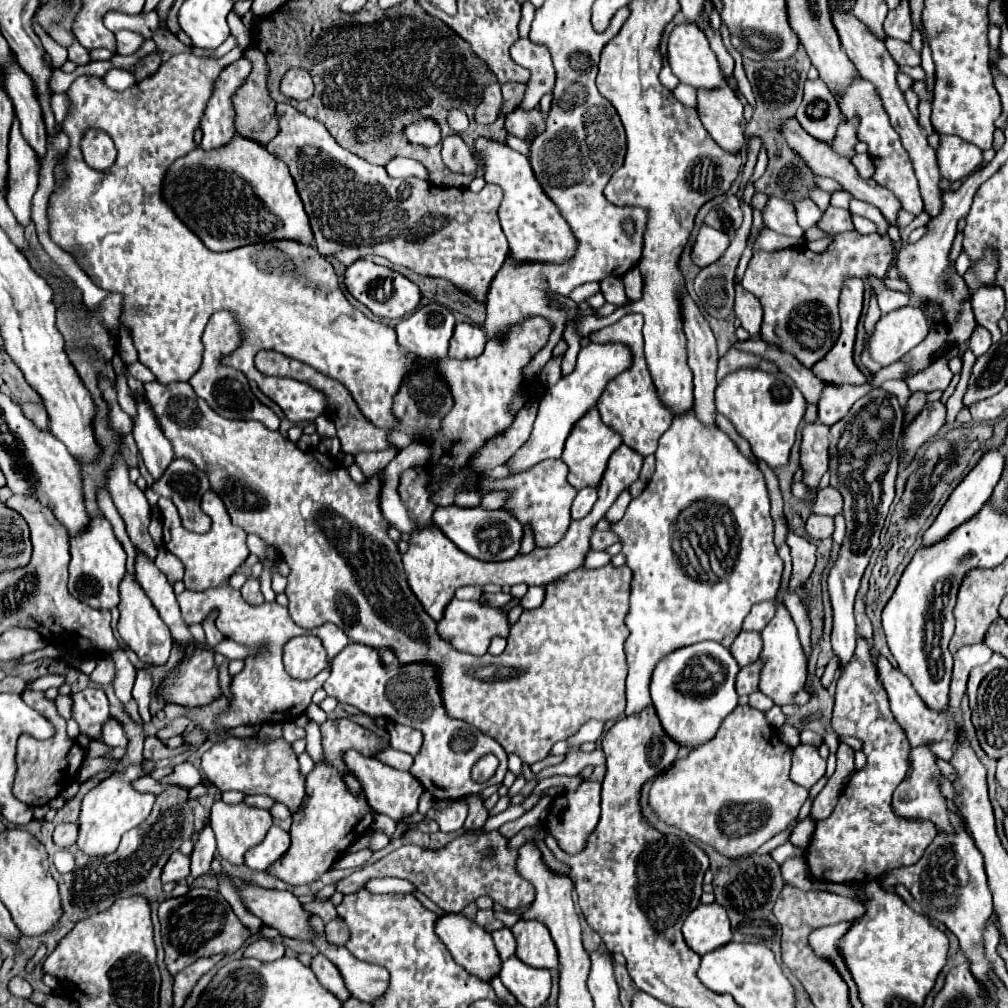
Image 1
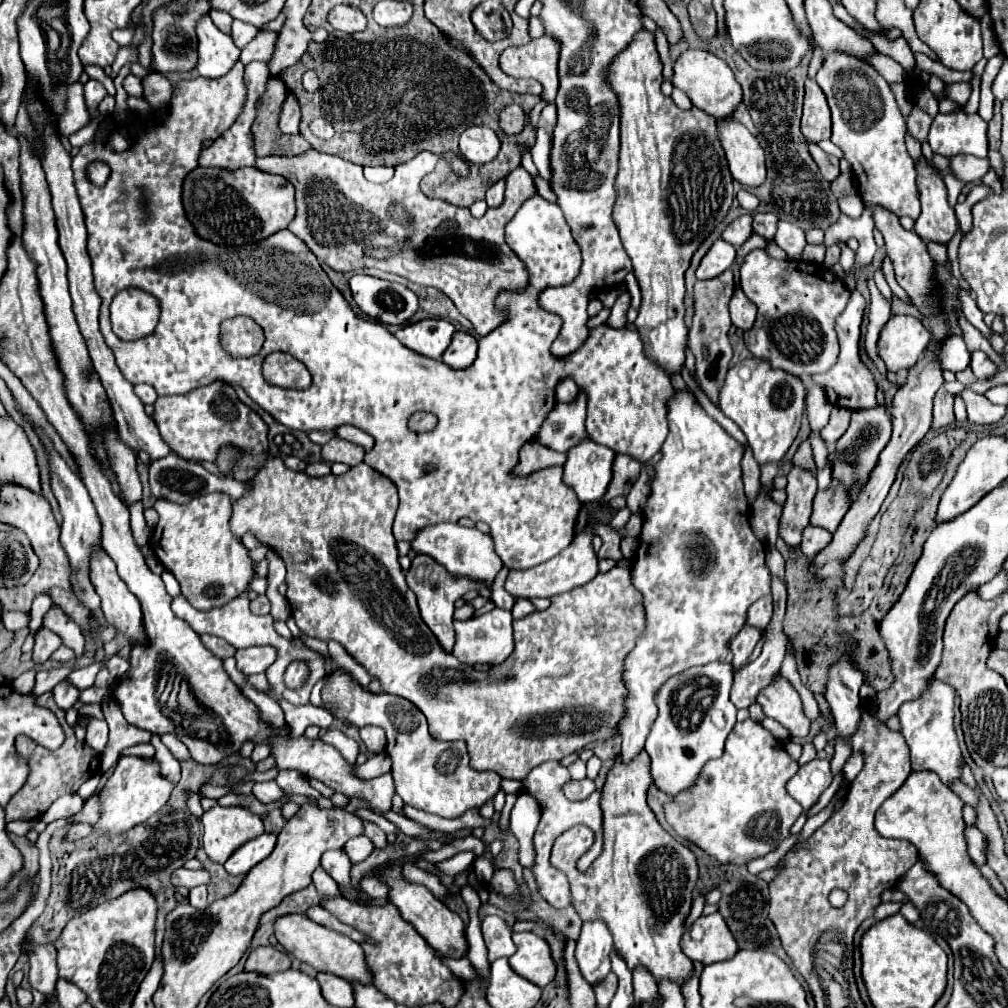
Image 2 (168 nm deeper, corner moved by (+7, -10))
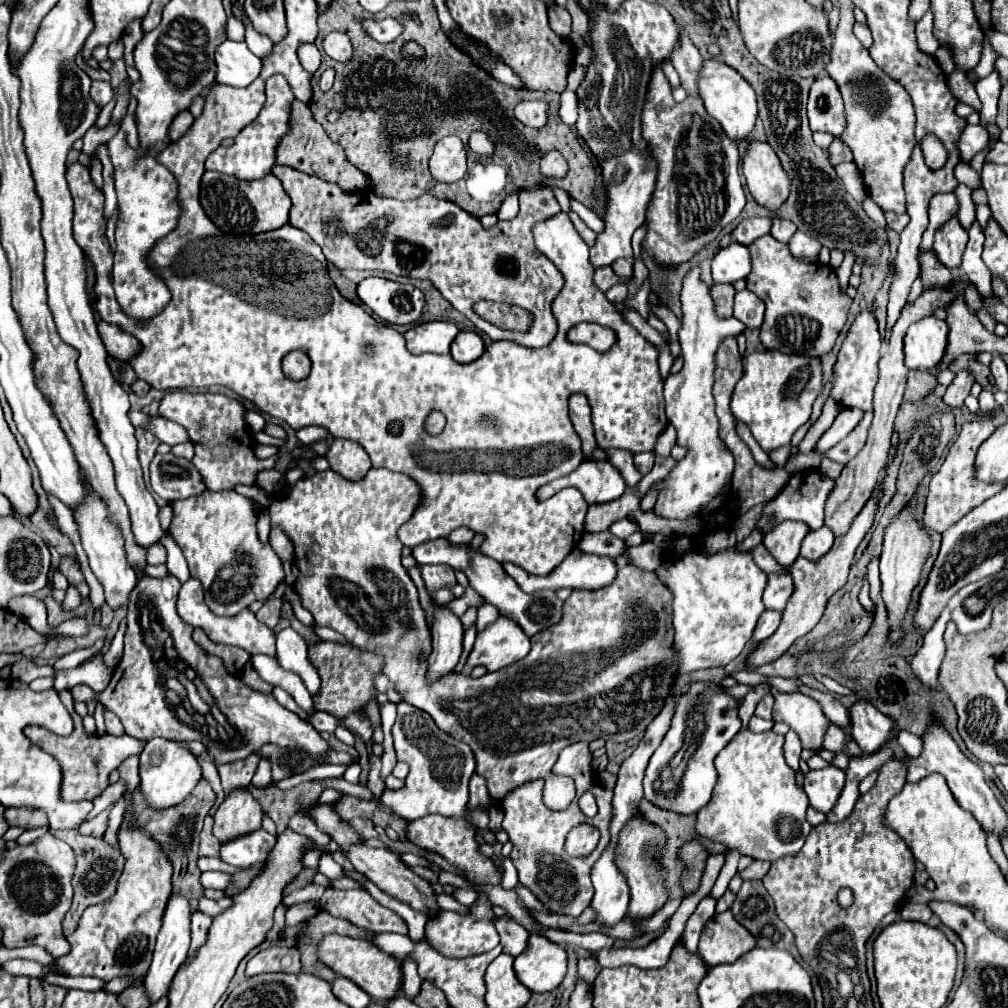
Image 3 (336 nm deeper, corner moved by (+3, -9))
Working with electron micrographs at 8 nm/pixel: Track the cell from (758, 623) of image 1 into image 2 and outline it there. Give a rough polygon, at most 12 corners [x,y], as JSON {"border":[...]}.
{"border":[[771,596],[751,604],[747,624],[765,630],[773,614]]}

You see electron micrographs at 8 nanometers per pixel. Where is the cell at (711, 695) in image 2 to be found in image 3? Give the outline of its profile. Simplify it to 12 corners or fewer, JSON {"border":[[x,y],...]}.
{"border":[[691,683],[647,765],[651,803],[707,805],[741,729],[723,685]]}

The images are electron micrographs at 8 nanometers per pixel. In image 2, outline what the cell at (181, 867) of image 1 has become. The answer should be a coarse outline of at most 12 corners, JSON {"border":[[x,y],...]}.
{"border":[[179,868],[173,874],[175,886],[195,888],[209,884],[207,870]]}

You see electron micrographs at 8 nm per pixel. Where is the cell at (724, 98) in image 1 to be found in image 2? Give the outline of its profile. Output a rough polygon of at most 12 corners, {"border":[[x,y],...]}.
{"border":[[733,118],[717,130],[733,180],[767,178],[757,138]]}

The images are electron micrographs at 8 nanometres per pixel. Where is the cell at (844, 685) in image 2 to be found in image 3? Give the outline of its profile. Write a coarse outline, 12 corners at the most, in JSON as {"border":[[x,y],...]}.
{"border":[[871,703],[847,711],[849,733],[863,753],[877,751],[893,721]]}

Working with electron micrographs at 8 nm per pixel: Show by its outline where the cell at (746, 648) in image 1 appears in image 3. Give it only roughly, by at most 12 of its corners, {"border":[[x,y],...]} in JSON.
{"border":[[765,611],[755,627],[753,641],[761,643],[775,633],[781,613]]}

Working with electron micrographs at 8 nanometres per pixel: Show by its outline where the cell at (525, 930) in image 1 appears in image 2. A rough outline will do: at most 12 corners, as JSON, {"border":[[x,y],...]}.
{"border":[[535,932],[513,934],[511,968],[545,988],[557,974],[549,944]]}

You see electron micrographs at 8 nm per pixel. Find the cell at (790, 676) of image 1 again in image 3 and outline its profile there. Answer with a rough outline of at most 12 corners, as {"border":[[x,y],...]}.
{"border":[[803,693],[775,695],[773,721],[821,749],[829,719]]}

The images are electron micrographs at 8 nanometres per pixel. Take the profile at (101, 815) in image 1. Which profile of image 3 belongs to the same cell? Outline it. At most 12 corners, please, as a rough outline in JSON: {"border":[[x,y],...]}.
{"border":[[151,739],[139,755],[151,809],[183,801],[201,779],[193,753]]}

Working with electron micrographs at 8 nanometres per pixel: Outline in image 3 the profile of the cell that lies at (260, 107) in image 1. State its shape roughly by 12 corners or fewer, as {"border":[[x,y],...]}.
{"border":[[293,101],[277,163],[345,191],[367,175],[345,159],[309,107]]}

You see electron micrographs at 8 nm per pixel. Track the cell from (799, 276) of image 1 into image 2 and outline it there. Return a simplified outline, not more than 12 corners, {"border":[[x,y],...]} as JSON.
{"border":[[747,254],[743,340],[799,378],[837,358],[849,290],[823,264]]}

